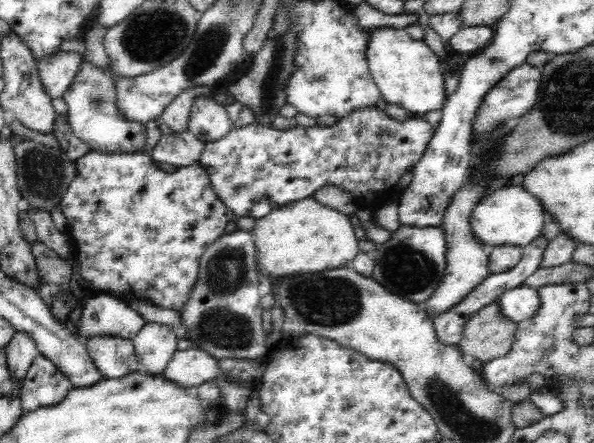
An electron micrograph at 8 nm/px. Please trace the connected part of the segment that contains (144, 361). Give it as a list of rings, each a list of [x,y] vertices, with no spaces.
[[[145,323],[132,340],[141,370],[149,375],[161,375],[177,349],[177,335],[161,323]]]

